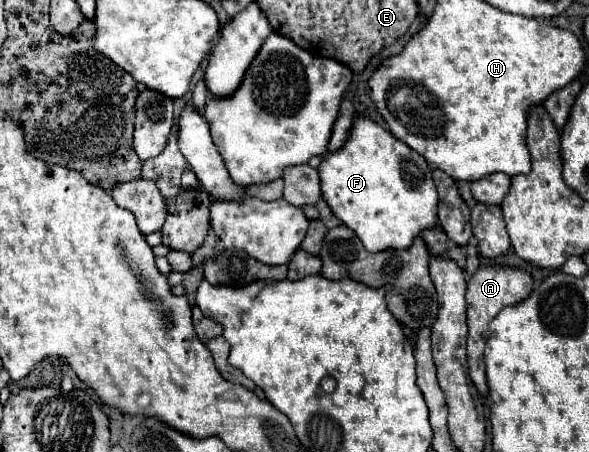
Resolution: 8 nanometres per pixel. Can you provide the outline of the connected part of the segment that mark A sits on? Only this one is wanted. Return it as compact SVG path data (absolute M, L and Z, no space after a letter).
M482 265L468 279L468 291L466 291L466 303L468 303L468 347L466 347L468 373L470 373L472 383L476 385L476 389L482 395L488 393L486 375L484 375L484 361L482 361L484 359L484 343L486 343L488 323L492 321L492 317L500 309L526 299L530 291L532 291L532 275L528 271L522 271L522 269L516 269L516 267L506 267L506 265L502 265L502 267Z

